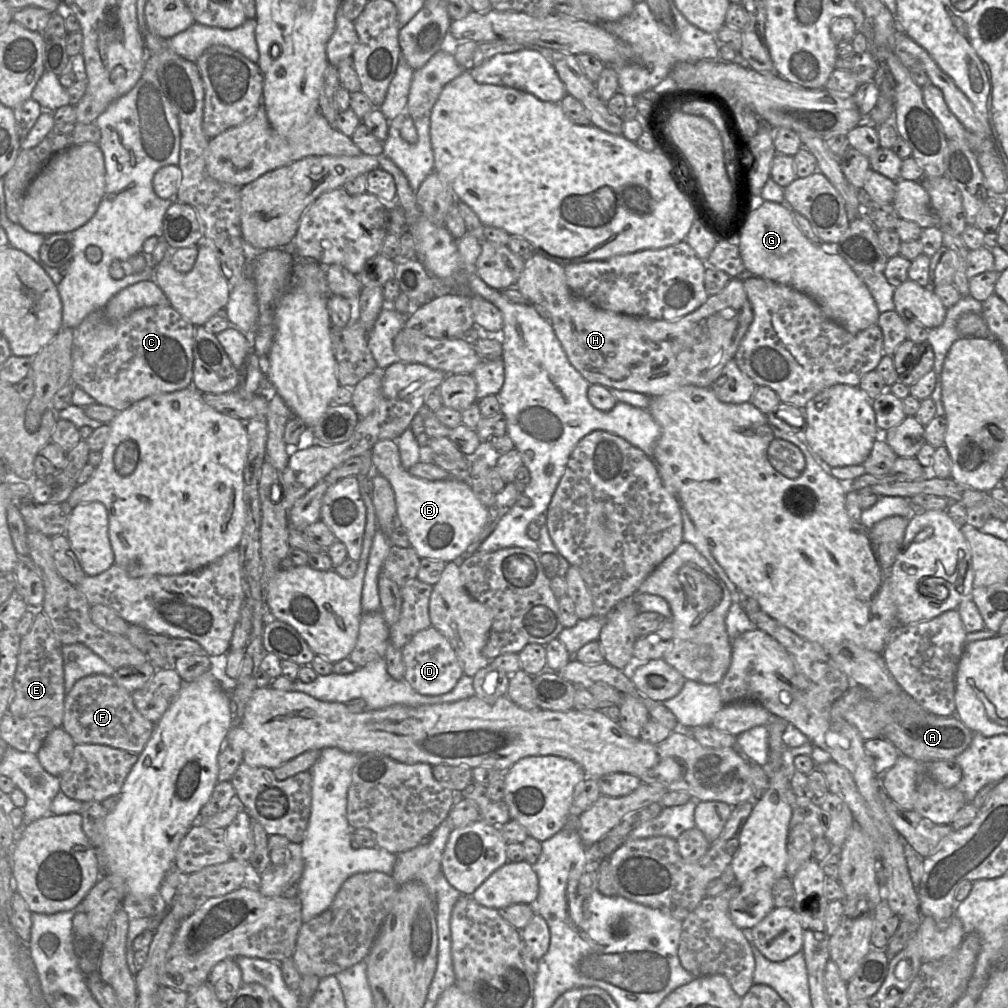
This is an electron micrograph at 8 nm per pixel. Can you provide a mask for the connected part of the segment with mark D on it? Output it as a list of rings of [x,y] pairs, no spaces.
[[[430,626],[415,633],[401,648],[404,680],[419,694],[437,696],[450,692],[462,677],[461,663],[448,639]]]

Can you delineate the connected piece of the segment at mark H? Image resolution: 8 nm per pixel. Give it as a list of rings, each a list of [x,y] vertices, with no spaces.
[[[536,252],[525,260],[524,269],[515,287],[531,304],[540,306],[545,311],[569,362],[590,384],[638,392],[651,398],[683,386],[711,387],[726,363],[734,358],[753,320],[753,310],[743,281],[736,277],[731,278],[721,292],[709,296],[699,308],[674,321],[653,320],[602,310],[571,292],[562,265]]]

